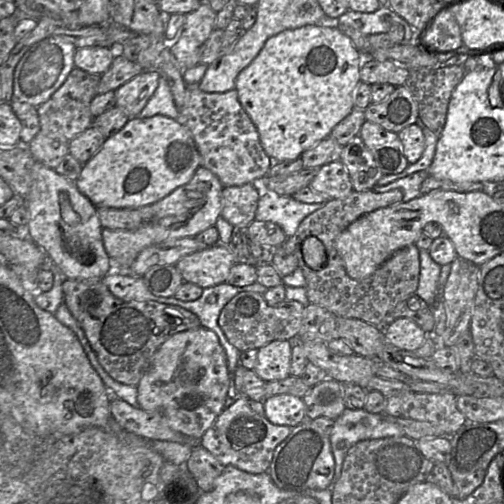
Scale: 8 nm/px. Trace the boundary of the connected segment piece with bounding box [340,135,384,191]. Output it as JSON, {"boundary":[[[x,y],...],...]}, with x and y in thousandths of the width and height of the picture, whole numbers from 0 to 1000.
{"boundary":[[[712,268],[679,294],[675,321],[692,343],[702,379],[738,377],[762,349]]]}

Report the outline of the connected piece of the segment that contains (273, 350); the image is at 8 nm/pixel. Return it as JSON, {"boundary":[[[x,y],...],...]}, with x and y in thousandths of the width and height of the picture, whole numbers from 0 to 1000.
{"boundary":[[[548,675],[512,692],[506,740],[526,758],[562,754],[577,744],[581,677]]]}

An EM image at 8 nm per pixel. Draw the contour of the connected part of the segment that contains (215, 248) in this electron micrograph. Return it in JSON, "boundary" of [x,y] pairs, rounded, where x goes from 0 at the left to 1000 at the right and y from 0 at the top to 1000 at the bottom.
{"boundary":[[[431,482],[367,506],[347,528],[365,558],[413,571],[450,560],[456,538],[466,524],[464,506],[454,492]]]}

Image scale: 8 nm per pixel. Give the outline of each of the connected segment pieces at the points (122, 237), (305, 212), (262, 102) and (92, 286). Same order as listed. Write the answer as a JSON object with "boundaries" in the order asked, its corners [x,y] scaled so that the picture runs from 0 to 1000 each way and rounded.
{"boundaries":[[[[399,327],[371,365],[355,369],[304,405],[304,435],[290,446],[268,456],[204,452],[202,476],[218,512],[220,536],[234,528],[254,532],[290,490],[339,474],[387,470],[397,460],[427,448],[431,435],[438,429],[442,373],[431,349]]],[[[522,375],[514,391],[506,435],[546,442],[562,454],[569,470],[577,470],[599,437],[639,413],[641,407],[641,403],[603,403],[585,397],[579,389],[562,389]]],[[[605,50],[536,73],[514,107],[470,151],[466,179],[506,248],[516,284],[544,319],[585,317],[655,270],[659,256],[702,216],[704,177],[722,115],[696,77],[669,54]]],[[[133,554],[123,562],[127,603],[163,651],[204,732],[228,754],[272,766],[296,732],[313,690],[341,665],[399,649],[393,627],[351,605],[302,595],[246,597],[228,589],[200,554]]]]}

